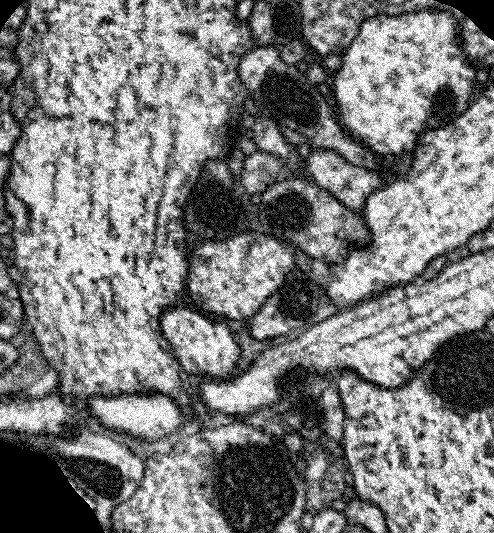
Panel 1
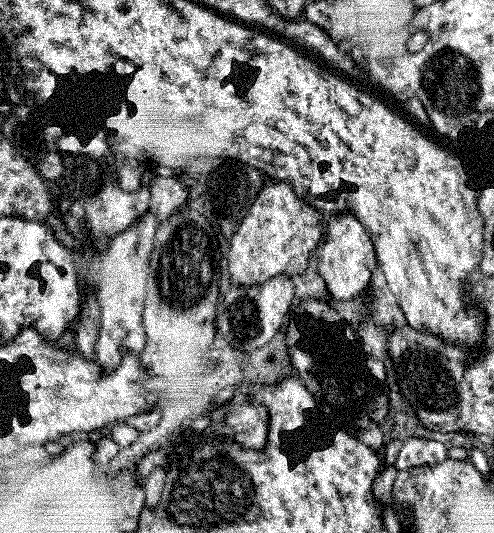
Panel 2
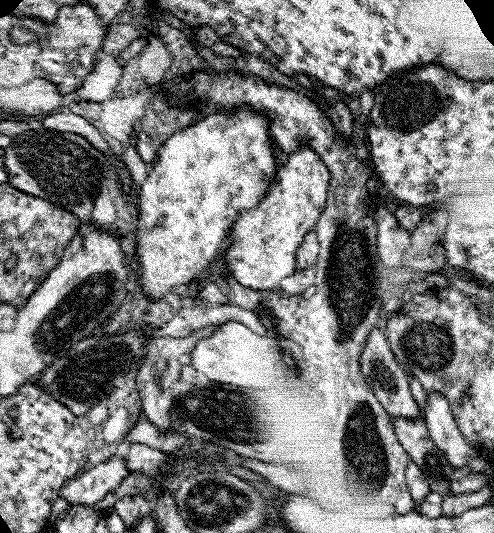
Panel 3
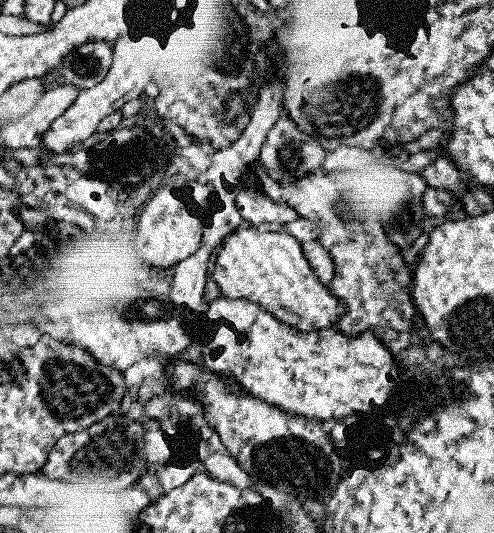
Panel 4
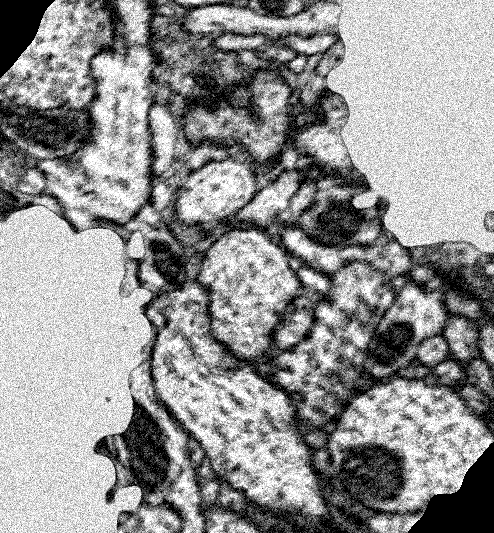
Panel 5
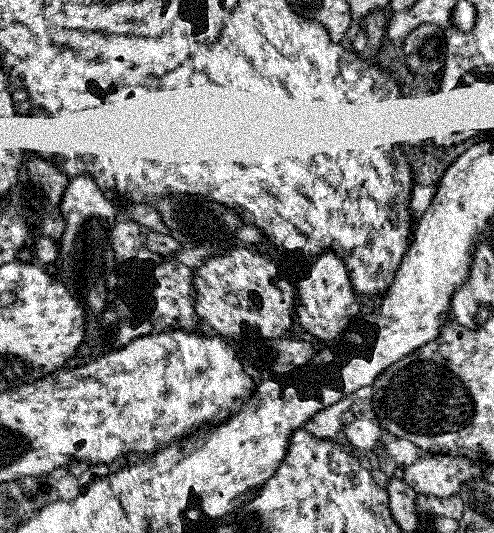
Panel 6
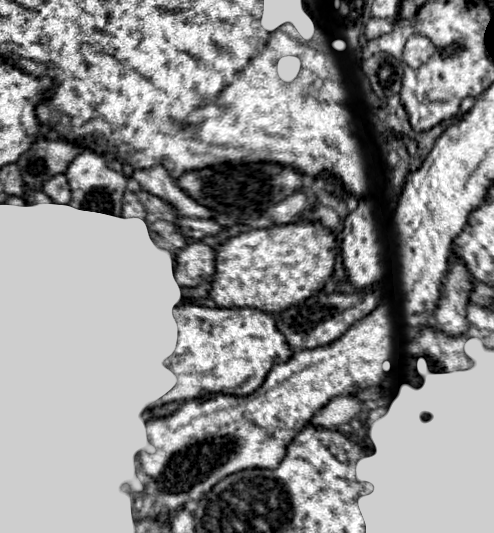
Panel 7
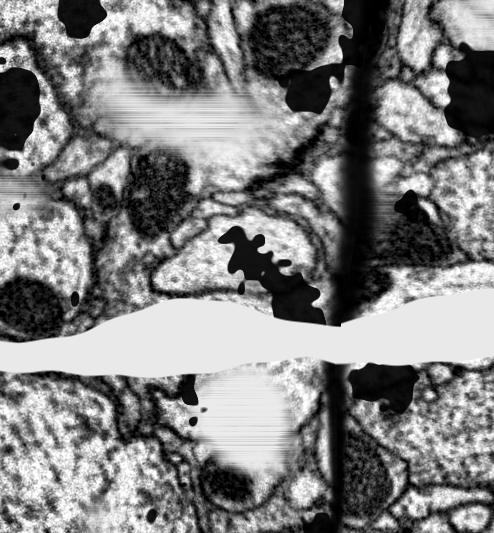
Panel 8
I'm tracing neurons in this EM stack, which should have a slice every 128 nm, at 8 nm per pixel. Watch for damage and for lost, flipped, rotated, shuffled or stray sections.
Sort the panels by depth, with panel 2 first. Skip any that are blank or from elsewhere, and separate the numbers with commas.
2, 1, 6, 7, 5, 4, 8, 3

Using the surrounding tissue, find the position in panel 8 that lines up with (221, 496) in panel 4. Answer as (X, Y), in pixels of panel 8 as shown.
(290, 531)

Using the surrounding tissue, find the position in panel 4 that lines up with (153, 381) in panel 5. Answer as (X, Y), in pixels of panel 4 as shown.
(272, 412)

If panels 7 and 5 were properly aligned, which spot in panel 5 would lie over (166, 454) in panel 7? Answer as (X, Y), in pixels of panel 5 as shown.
(171, 477)

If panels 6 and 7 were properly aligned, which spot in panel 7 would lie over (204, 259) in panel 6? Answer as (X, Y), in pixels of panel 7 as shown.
(239, 241)

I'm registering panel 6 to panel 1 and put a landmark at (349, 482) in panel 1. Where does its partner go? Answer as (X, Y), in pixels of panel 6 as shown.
(377, 466)

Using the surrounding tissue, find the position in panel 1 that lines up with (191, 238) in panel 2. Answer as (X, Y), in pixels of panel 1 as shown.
(275, 206)

